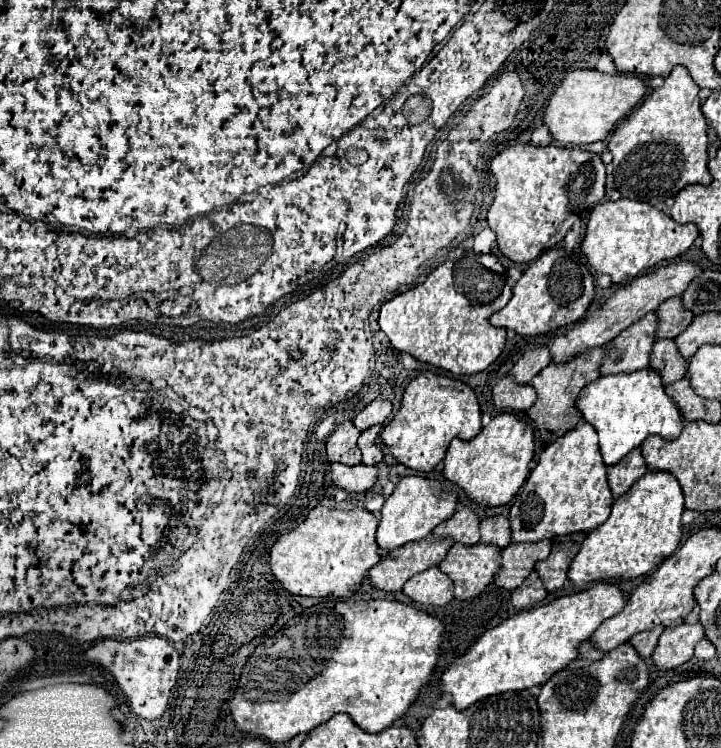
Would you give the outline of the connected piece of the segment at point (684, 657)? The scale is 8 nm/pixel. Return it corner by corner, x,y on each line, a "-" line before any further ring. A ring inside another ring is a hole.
681,624
675,628
665,628
657,648
651,656
651,662
659,670
673,670
685,664
693,656
693,648
699,640
703,640
703,626
697,624

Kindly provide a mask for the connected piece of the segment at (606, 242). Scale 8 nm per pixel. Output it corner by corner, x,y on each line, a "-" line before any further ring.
621,198
617,202
597,204
589,212
581,252
587,256
587,262
597,274
611,276
613,284
625,284
647,268
681,256
685,250
689,250
697,236
699,232
693,224
677,224
667,214
655,210
649,204

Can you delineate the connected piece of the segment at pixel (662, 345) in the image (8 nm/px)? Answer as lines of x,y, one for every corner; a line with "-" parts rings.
657,340
653,344
653,350
651,350
651,362
649,362
649,368
653,368
663,384
673,384
677,380
681,380
687,372
687,360
681,358
681,354
677,352
673,340

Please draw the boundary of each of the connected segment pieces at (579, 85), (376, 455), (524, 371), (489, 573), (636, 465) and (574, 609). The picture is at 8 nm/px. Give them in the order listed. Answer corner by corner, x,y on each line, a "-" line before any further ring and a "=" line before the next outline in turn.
573,70
561,82
545,108
545,126
553,140
563,146
585,146
605,140
611,130
625,120
643,98
647,86
633,74
601,74
597,70
=
377,424
377,426
367,428
365,432
361,432
361,436
357,440
357,446
359,446
361,454
363,454
361,464
375,466
375,464
381,462
381,458
383,458
383,454
381,454
381,442
379,442
381,430
383,430
383,426
=
533,348
525,352
511,370
511,376
517,384
529,384
535,374
539,374
549,364
549,350
547,348
=
453,544
439,564
439,570
453,580
455,598
469,600
481,596
481,592
493,582
493,576
501,568
501,552
495,546
=
639,448
629,452
629,456
625,456
625,460
621,460
619,464
609,466
607,482
613,492
613,498
617,500
619,496
623,496
637,482
637,478
641,478
645,474
647,474
647,468
645,468
645,460
641,460
=
601,582
583,592
561,596
549,604
519,612
499,626
487,630
459,660
449,664
439,680
439,692
451,696
451,706
465,710
477,700
503,692
519,692
545,684
577,656
577,646
599,628
599,624
625,606
621,590

